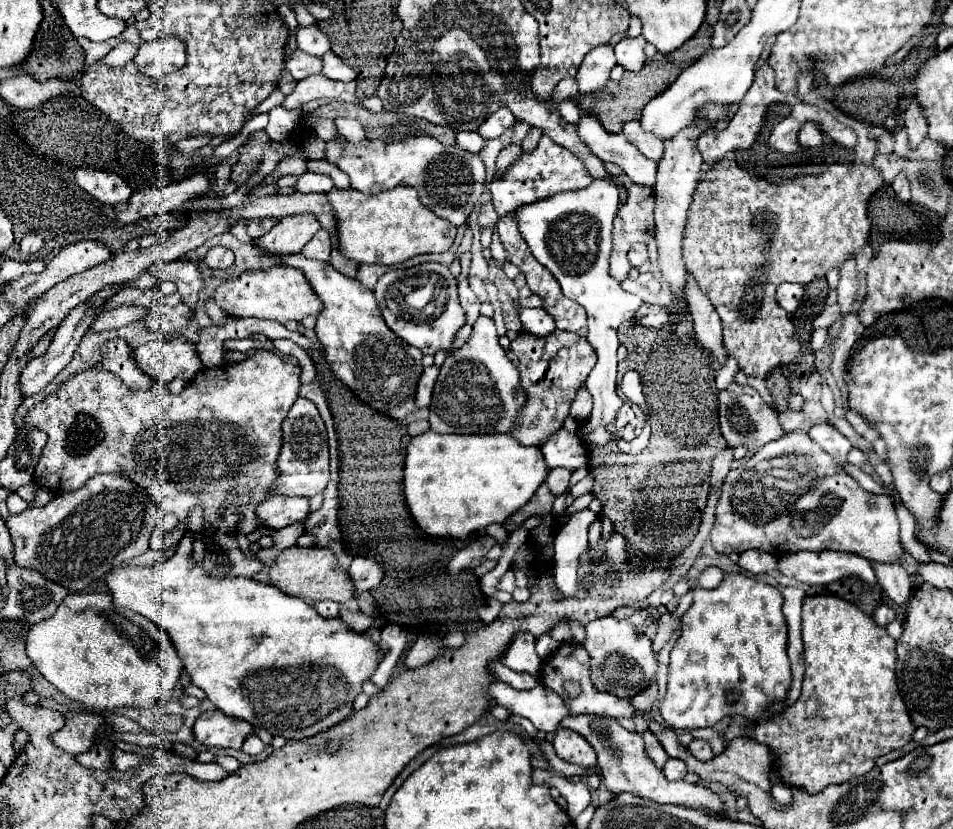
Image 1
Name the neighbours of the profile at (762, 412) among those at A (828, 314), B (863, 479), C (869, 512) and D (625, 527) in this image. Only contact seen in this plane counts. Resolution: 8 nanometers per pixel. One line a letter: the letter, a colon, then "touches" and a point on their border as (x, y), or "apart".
A: apart
B: apart
C: touches (767, 443)
D: touches (718, 422)

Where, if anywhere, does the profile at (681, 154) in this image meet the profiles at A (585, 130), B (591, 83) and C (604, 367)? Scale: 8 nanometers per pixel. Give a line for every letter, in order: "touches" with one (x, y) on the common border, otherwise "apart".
A: touches (655, 175)
B: apart
C: touches (636, 312)

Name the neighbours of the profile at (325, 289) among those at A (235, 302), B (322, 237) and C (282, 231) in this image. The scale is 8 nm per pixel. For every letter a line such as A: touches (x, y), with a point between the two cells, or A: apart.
A: touches (310, 284)
B: touches (313, 259)
C: touches (290, 254)

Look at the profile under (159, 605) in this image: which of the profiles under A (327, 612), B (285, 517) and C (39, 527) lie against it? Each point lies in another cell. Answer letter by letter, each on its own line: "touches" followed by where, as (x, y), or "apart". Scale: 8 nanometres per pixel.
A: touches (321, 615)
B: apart
C: touches (115, 567)

